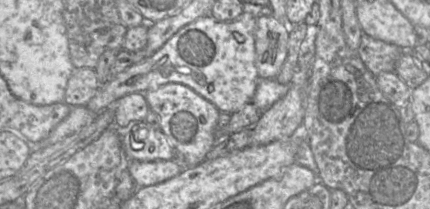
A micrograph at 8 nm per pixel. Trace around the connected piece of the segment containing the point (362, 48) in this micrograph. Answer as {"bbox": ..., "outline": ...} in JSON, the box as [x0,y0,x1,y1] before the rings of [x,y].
{"bbox":[358,33,409,76],"outline":[[[363,33],[358,48],[358,55],[360,56],[362,62],[367,67],[367,69],[374,76],[377,76],[381,72],[395,72],[396,62],[401,56],[403,51],[409,51],[409,50],[403,50],[394,44],[374,39],[371,36]]]}

